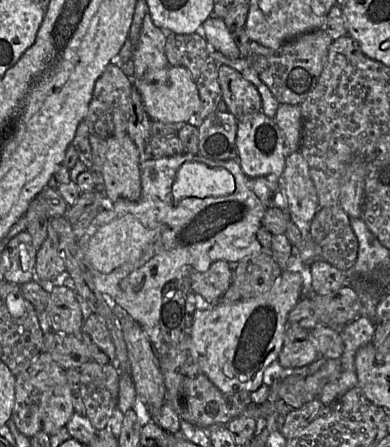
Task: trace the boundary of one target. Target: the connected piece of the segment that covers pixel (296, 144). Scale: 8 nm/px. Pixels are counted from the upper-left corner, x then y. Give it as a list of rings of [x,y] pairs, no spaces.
[[[280,104],[274,120],[283,135],[285,157],[295,151],[300,151],[302,138],[302,115],[300,105]]]

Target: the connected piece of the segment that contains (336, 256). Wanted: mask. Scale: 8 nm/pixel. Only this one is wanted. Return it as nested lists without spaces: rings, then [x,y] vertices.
[[[340,204],[319,208],[309,227],[320,259],[347,272],[357,258],[358,241]]]

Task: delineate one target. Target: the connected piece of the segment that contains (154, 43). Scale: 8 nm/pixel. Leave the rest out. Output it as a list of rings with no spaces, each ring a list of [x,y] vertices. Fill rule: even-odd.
[[[151,15],[144,16],[138,44],[134,50],[133,60],[115,62],[128,77],[140,80],[150,69],[163,69],[170,64],[165,55],[167,32],[154,25]]]

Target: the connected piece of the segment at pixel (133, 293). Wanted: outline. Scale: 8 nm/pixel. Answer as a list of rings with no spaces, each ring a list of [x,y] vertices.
[[[181,154],[170,157],[151,158],[141,164],[141,197],[137,201],[119,198],[115,202],[107,203],[93,218],[87,227],[85,234],[79,238],[79,246],[84,254],[85,265],[90,271],[97,290],[104,296],[110,297],[117,305],[123,308],[149,338],[155,352],[160,358],[164,353],[165,344],[159,329],[159,318],[163,300],[162,290],[165,284],[175,280],[183,273],[191,271],[206,271],[216,261],[238,263],[243,259],[263,252],[263,248],[257,239],[257,231],[262,226],[261,219],[266,209],[272,205],[273,197],[278,194],[279,184],[270,181],[266,177],[250,178],[242,170],[237,160],[217,161],[210,160],[199,154]]]

